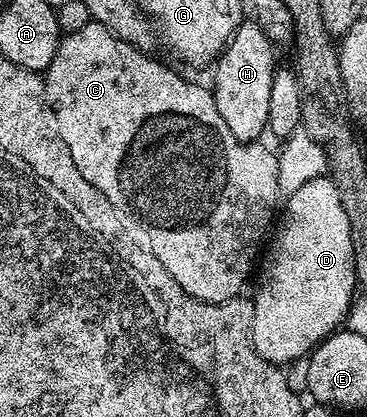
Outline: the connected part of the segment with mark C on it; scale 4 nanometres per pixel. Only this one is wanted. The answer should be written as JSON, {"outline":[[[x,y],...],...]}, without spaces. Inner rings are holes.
{"outline":[[[92,21],[89,25],[85,25],[85,29],[77,29],[77,33],[69,33],[60,38],[57,53],[53,53],[53,61],[49,61],[46,71],[42,72],[43,101],[47,104],[55,130],[58,131],[61,141],[65,141],[69,149],[69,157],[73,157],[73,165],[77,165],[81,177],[85,177],[85,181],[89,181],[93,189],[105,193],[107,200],[116,209],[124,211],[126,215],[132,215],[139,222],[148,247],[153,249],[157,261],[161,261],[161,265],[169,269],[173,281],[177,281],[177,285],[181,285],[181,289],[185,289],[185,293],[189,293],[189,297],[197,301],[224,303],[236,298],[242,292],[239,290],[242,289],[243,282],[250,277],[251,270],[253,270],[252,275],[256,270],[255,258],[257,260],[260,258],[261,248],[272,230],[273,220],[281,203],[277,181],[279,156],[274,150],[271,152],[263,141],[240,143],[237,137],[233,137],[229,125],[225,125],[221,113],[217,113],[217,101],[208,88],[206,91],[201,84],[182,79],[173,68],[166,67],[165,64],[151,58],[155,57],[148,52],[138,51],[133,45],[109,33],[105,25]]]}

